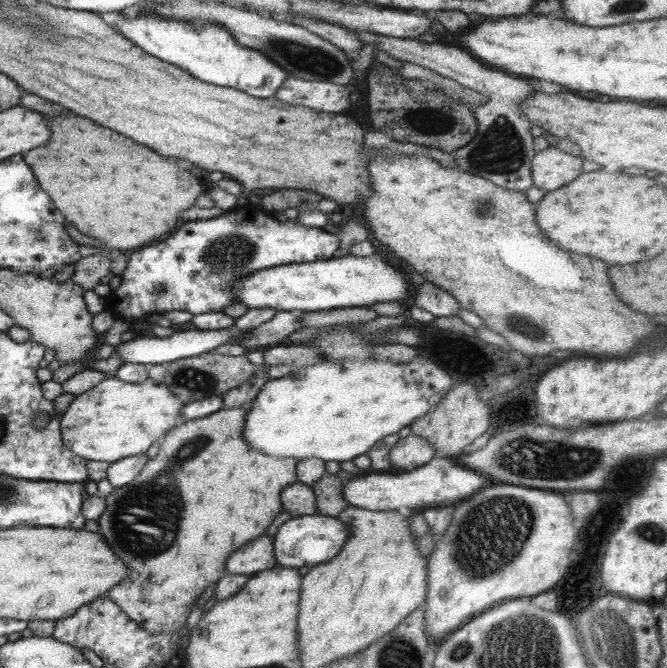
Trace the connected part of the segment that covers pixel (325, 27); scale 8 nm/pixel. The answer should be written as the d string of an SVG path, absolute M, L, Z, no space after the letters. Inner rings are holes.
M289 16L288 21L328 40L328 42L334 44L340 50L344 50L347 54L350 54L350 52L356 54L365 45L356 34L334 24L314 21L308 19L307 16Z

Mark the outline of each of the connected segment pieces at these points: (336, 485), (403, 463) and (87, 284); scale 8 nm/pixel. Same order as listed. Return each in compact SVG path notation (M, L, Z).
M327 473L312 486L315 498L317 513L326 516L339 516L344 508L350 504L344 500L344 480L334 474Z
M418 436L400 438L400 442L390 450L390 463L405 471L425 466L436 456L436 450L425 439Z
M102 253L82 257L75 264L75 270L70 279L84 290L95 290L101 278L111 272L110 259L108 254L103 255Z

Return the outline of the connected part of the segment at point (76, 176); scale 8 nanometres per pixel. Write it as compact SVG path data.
M66 114L50 118L52 140L30 152L22 152L28 166L34 170L40 188L50 194L56 208L66 214L66 220L74 224L83 235L96 238L114 250L134 250L148 244L158 243L178 228L178 218L182 210L188 210L196 204L196 198L202 195L204 186L200 178L182 170L174 160L148 150L134 140L94 124L82 116Z

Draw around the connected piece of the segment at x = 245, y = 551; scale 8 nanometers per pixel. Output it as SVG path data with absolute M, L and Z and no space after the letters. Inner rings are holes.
M264 534L232 552L226 560L225 571L252 576L276 566L278 562L275 560L272 537Z

